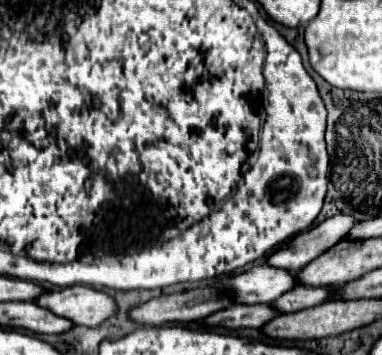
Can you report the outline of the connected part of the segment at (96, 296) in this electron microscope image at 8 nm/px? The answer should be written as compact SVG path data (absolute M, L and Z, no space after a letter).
M85 285L49 291L41 301L35 301L35 305L85 327L97 327L117 311L117 305L109 295Z

